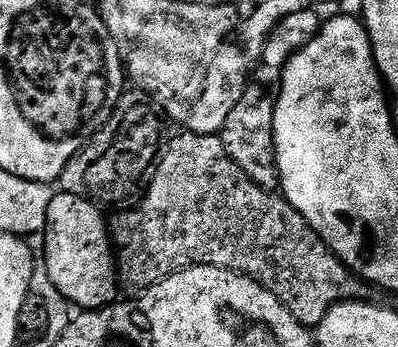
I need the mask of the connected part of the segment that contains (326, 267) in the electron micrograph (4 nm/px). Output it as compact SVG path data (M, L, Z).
M185 133L174 139L172 136L144 201L114 216L111 219L111 238L117 273L120 282L134 287L137 293L144 293L156 283L189 267L218 267L254 279L259 286L270 291L301 322L302 327L310 329L317 328L336 303L370 298L370 288L333 254L289 200L255 185L255 181L251 181L251 177L229 159L227 149L216 135Z

